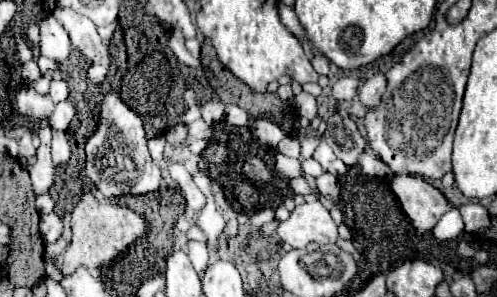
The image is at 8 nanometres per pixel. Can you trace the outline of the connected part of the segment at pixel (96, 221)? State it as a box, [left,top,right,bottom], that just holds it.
[60,192,146,276]

